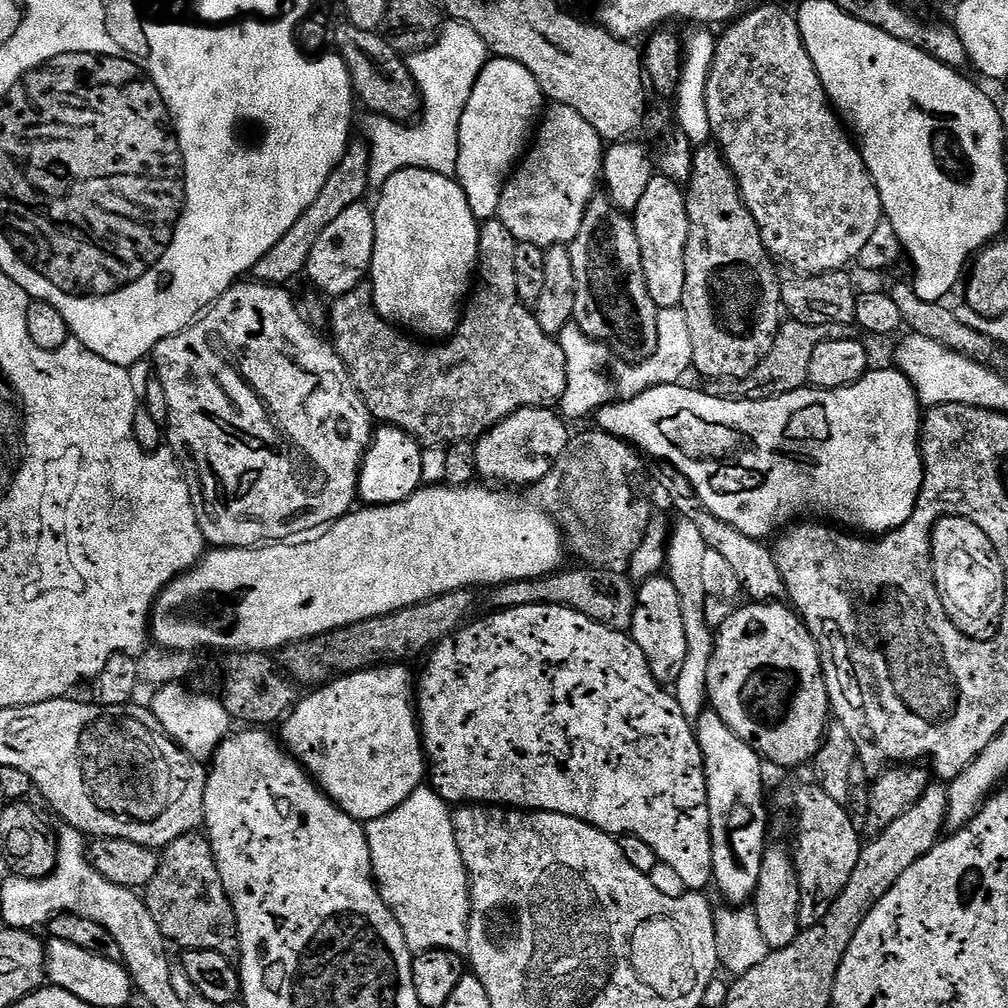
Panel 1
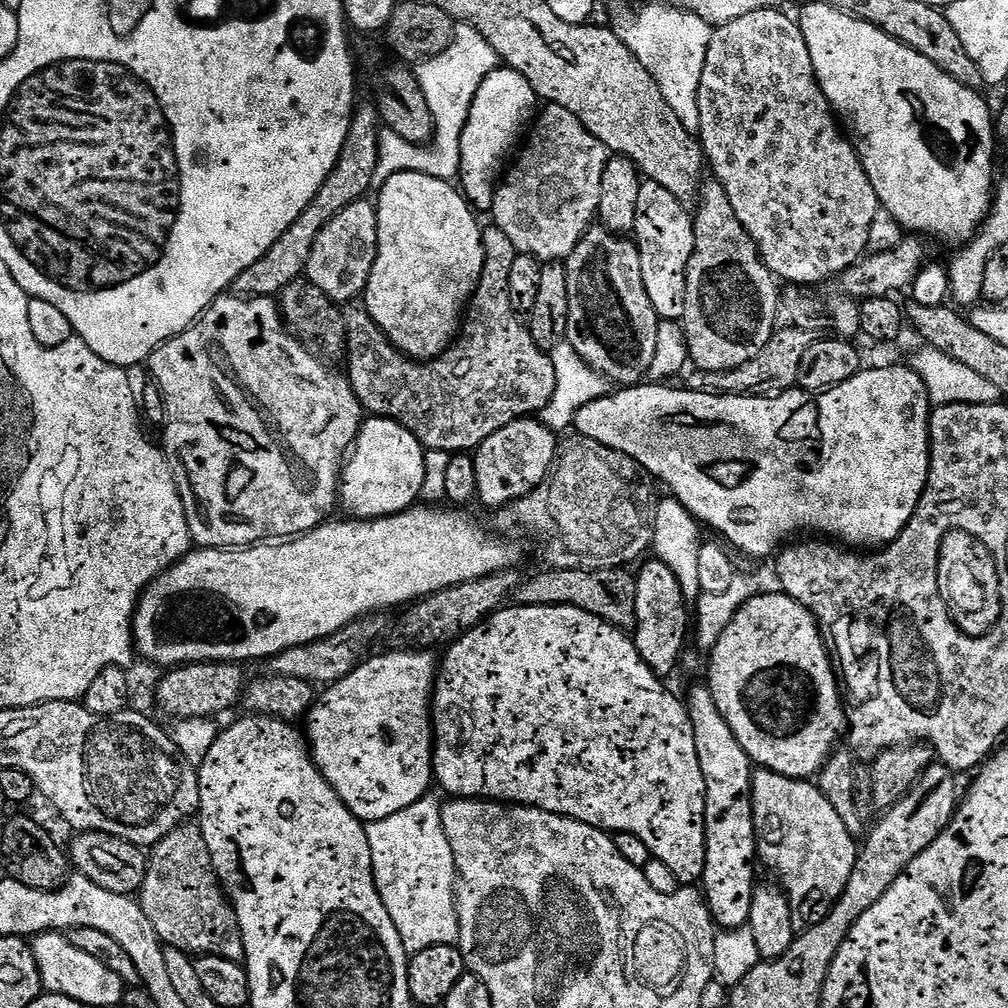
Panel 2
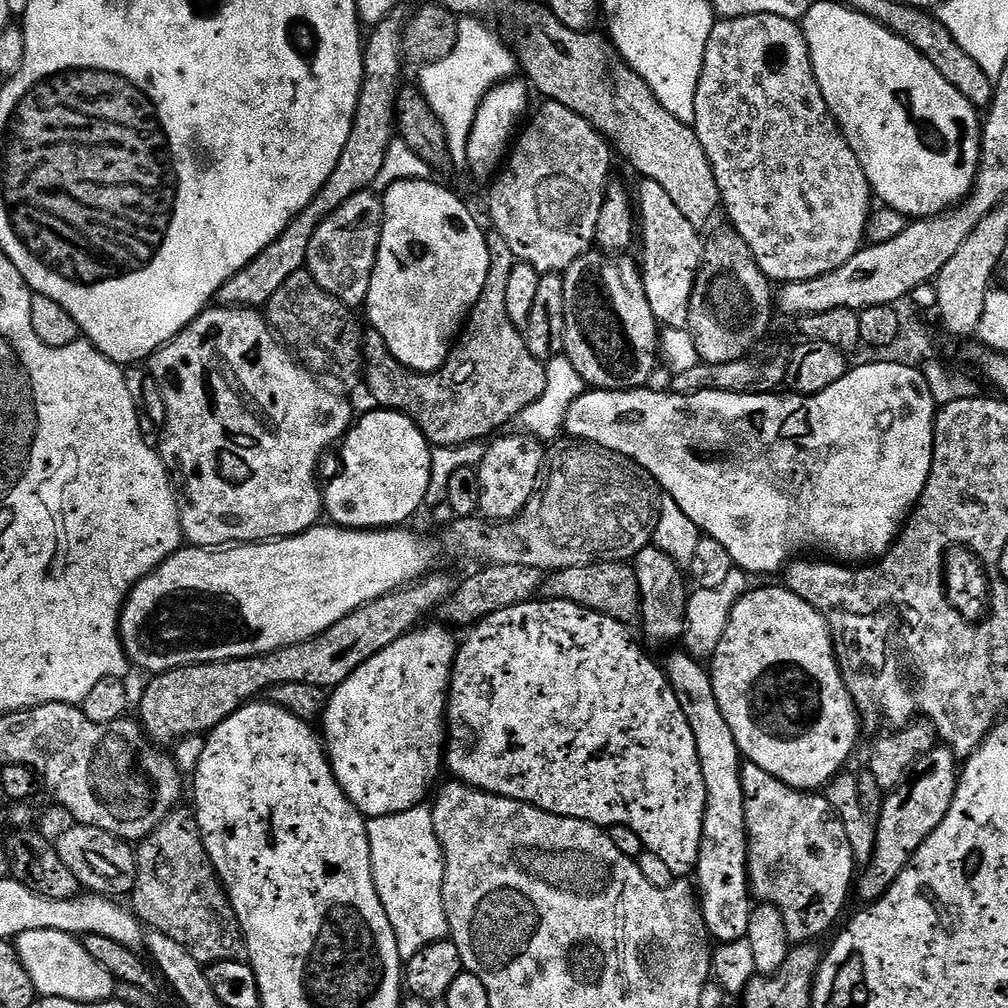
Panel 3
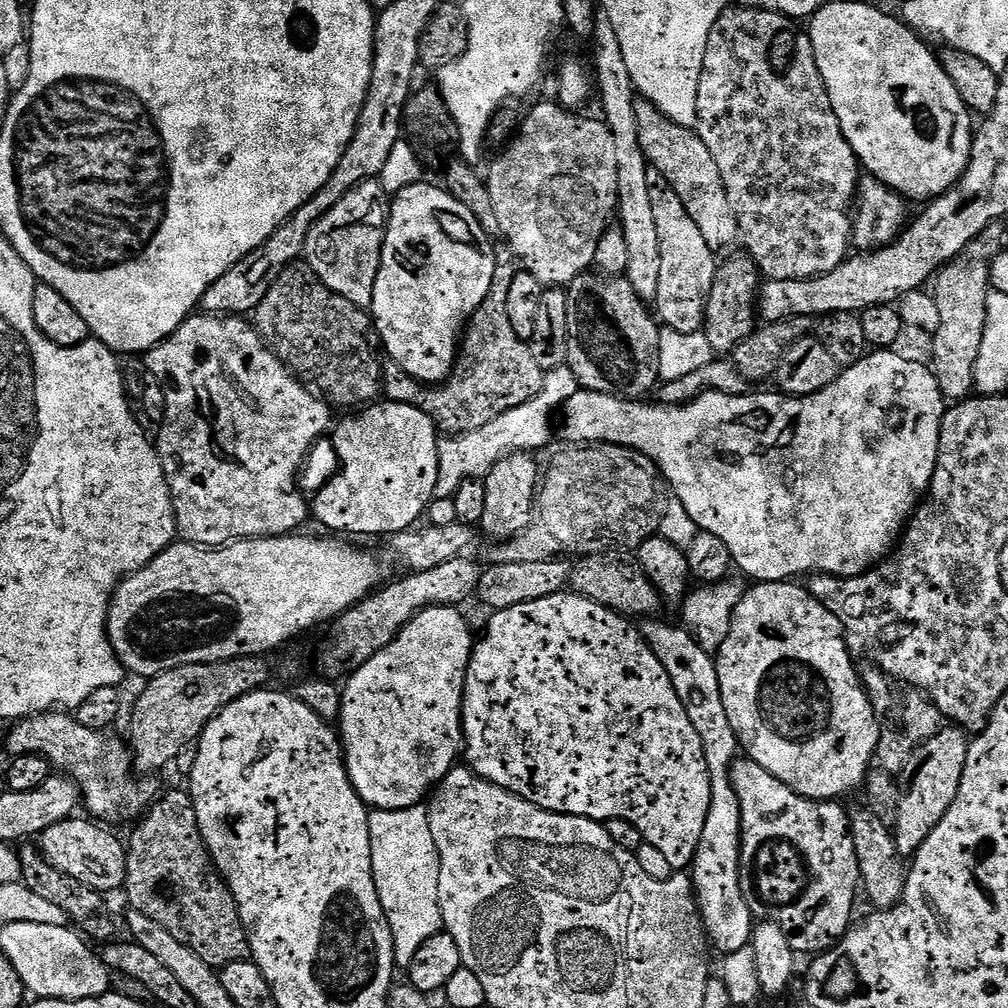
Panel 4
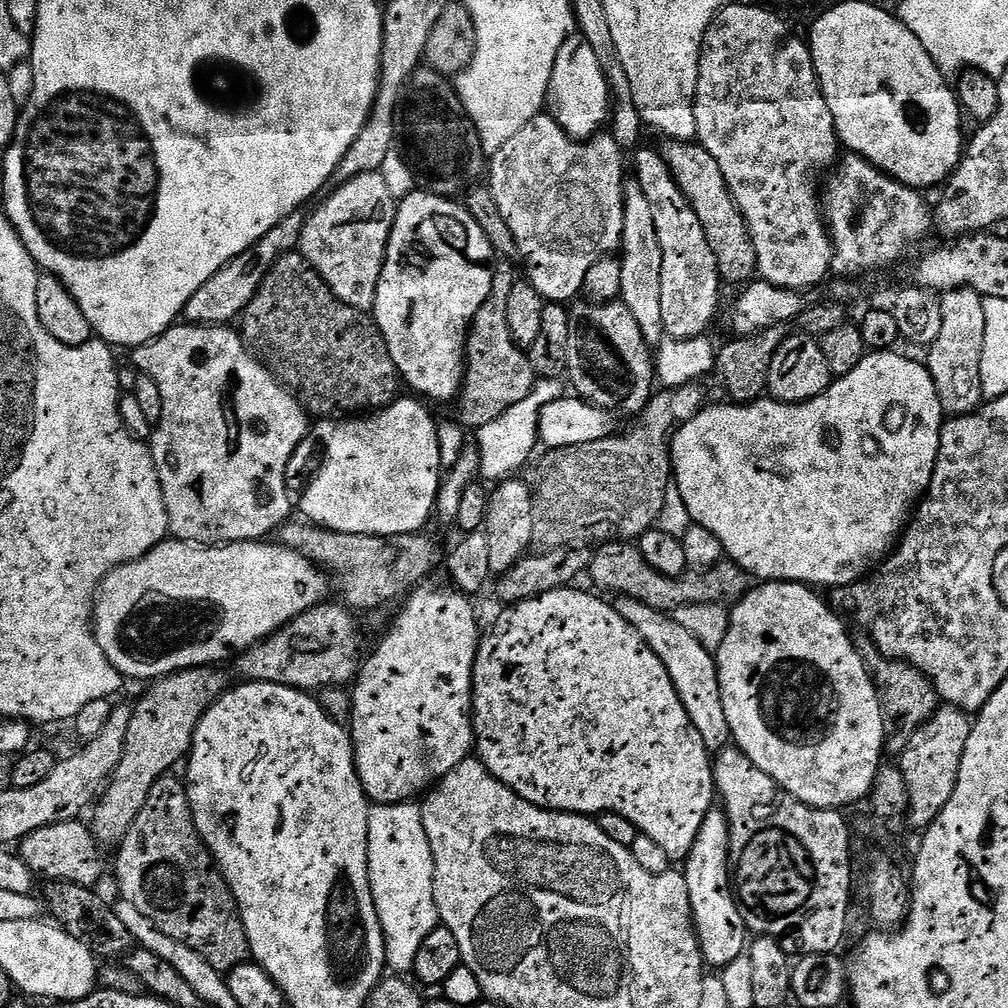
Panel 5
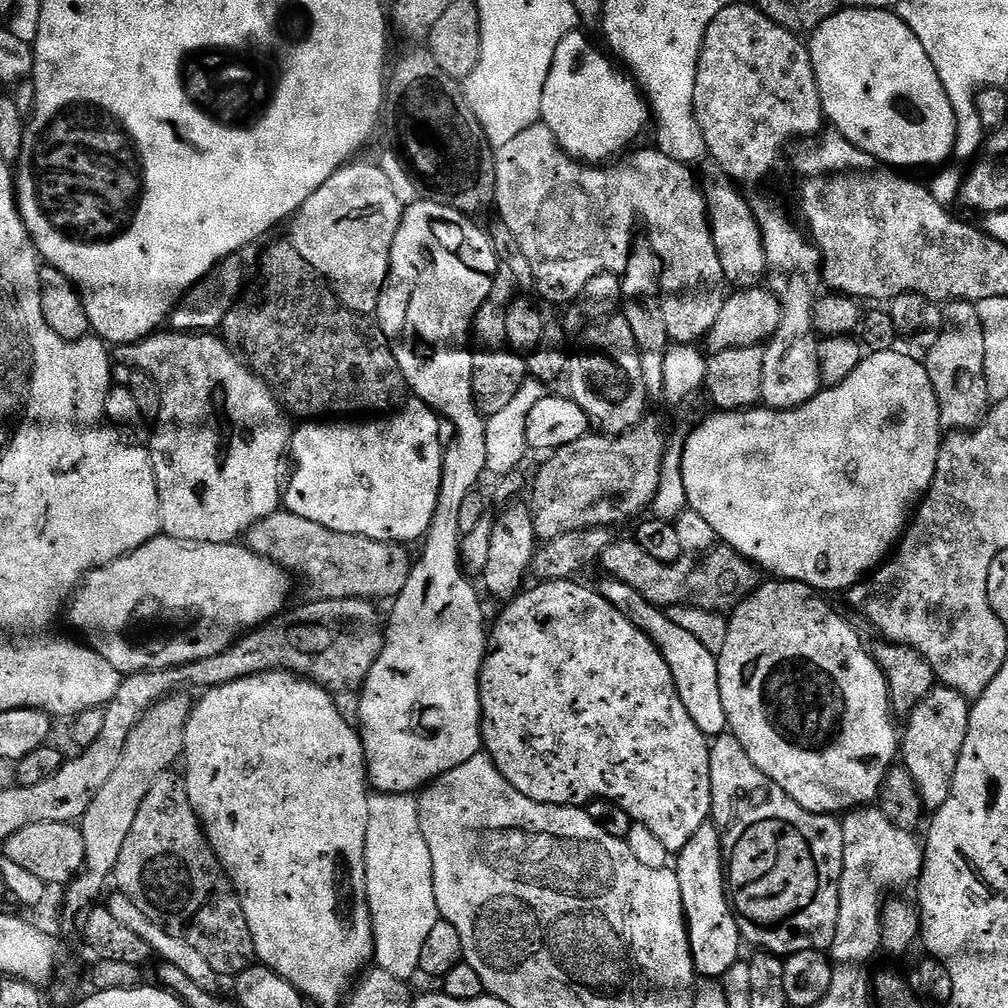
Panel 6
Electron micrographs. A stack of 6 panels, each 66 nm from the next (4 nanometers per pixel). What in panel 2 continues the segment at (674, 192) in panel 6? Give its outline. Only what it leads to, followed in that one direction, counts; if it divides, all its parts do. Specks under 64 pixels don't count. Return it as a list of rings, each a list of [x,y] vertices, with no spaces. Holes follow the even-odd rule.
[[[650,179],[643,181],[640,190],[640,213],[636,219],[642,282],[646,282],[646,294],[660,315],[661,321],[683,321],[686,310],[686,274],[688,263],[694,254],[696,226],[689,209],[666,186]]]

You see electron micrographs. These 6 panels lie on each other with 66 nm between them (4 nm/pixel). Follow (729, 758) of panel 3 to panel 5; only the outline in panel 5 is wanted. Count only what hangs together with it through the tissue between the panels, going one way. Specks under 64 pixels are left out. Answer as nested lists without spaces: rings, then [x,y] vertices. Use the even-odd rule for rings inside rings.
[[[616,596],[614,607],[618,614],[622,614],[622,618],[626,618],[626,622],[630,622],[630,626],[634,626],[638,630],[638,634],[642,634],[642,638],[650,646],[650,650],[654,650],[654,654],[659,656],[661,662],[666,666],[666,670],[678,690],[678,698],[682,702],[682,706],[686,706],[686,714],[690,718],[690,722],[694,722],[694,730],[698,730],[698,734],[702,734],[702,742],[707,746],[709,753],[715,754],[722,751],[723,748],[729,747],[732,731],[730,722],[726,722],[726,710],[722,710],[722,694],[718,686],[715,655],[708,652],[706,646],[702,646],[702,642],[698,642],[698,638],[694,638],[694,634],[690,634],[690,630],[686,630],[686,626],[682,626],[682,622],[676,620],[675,615],[654,610],[629,596]],[[712,807],[702,822],[702,830],[698,830],[698,838],[690,850],[687,860],[683,861],[682,871],[686,878],[686,886],[690,890],[690,906],[692,907],[692,923],[696,926],[696,937],[700,943],[700,953],[704,955],[705,965],[712,970],[722,970],[734,958],[745,955],[750,944],[748,925],[744,923],[744,912],[738,903],[734,891],[734,872],[730,867],[732,839],[728,825],[727,811]]]

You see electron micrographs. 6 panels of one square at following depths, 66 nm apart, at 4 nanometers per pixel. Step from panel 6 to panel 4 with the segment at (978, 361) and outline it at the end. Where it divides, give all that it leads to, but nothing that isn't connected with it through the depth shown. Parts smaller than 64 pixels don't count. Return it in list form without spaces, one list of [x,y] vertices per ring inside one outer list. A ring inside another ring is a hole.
[[[997,222],[986,226],[982,234],[970,242],[965,252],[960,253],[951,264],[944,265],[934,277],[934,297],[938,304],[939,319],[941,325],[930,336],[932,341],[932,360],[930,367],[936,374],[936,381],[942,390],[945,401],[959,402],[969,399],[973,395],[976,386],[976,363],[978,362],[978,350],[982,350],[982,334],[986,330],[986,298],[990,291],[990,265],[996,256],[1005,251],[1003,223]]]

